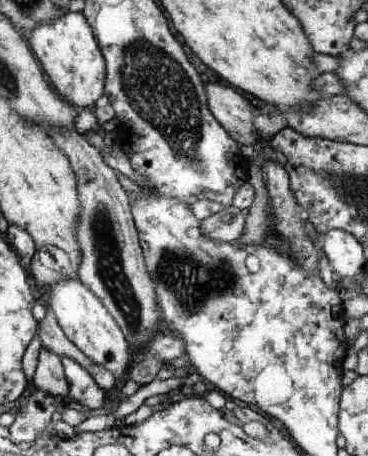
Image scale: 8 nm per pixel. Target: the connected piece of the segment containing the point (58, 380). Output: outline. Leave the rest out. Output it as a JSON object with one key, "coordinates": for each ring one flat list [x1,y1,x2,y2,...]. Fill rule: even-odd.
{"coordinates":[[47,348,40,349,33,381,37,390,46,391,60,400,67,399,69,384,63,364,60,357]]}

